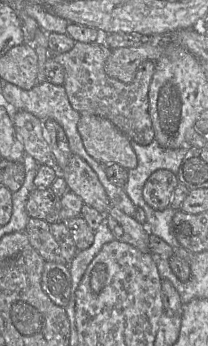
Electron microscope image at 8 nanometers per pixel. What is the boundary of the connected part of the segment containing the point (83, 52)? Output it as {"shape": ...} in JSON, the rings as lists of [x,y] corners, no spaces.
{"shape":[[[102,41],[94,43],[75,42],[73,49],[66,53],[52,54],[65,70],[64,88],[72,107],[80,114],[91,114],[103,117],[113,123],[121,132],[140,145],[147,146],[155,139],[155,133],[149,114],[149,87],[155,72],[156,62],[145,61],[137,69],[134,80],[124,83],[108,76],[105,72],[105,63],[112,50]]]}

